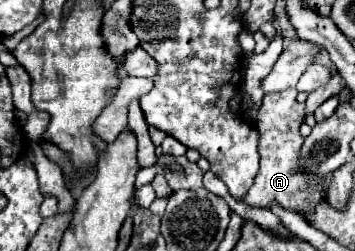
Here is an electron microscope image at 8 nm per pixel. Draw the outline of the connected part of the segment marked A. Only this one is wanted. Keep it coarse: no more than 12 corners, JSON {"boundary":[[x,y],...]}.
{"boundary":[[266,93],[256,119],[260,171],[244,203],[308,219],[326,201],[298,169],[306,105]]}

